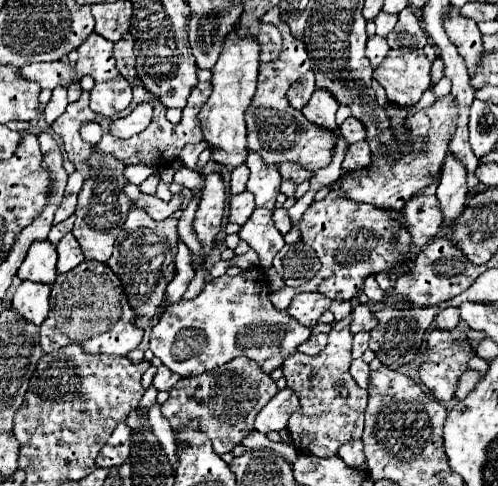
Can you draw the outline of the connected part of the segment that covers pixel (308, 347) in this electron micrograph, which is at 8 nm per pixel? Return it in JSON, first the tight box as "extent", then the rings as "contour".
{"extent":[298,333,326,355],"contour":[[[318,333],[318,335],[310,335],[308,341],[298,345],[298,351],[306,353],[306,355],[316,355],[318,351],[322,351],[322,345],[326,345],[326,335]]]}

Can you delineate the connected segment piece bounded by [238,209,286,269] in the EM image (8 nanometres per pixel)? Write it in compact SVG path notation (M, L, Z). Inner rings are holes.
M256 209L250 215L250 219L240 227L238 237L246 241L260 255L262 269L270 269L272 259L286 245L282 233L274 227L272 211L266 211L266 209Z

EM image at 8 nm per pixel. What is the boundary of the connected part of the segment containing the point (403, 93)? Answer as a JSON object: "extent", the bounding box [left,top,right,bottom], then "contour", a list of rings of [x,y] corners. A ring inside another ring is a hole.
{"extent":[374,47,432,107],"contour":[[[400,47],[392,49],[384,63],[374,69],[374,79],[386,89],[392,105],[410,107],[432,85],[430,67],[432,63],[422,49]]]}

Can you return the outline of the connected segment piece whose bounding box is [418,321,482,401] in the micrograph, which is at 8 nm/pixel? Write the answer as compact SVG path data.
M464 321L458 323L458 327L452 331L452 335L450 335L450 331L438 331L438 329L428 333L418 373L420 373L422 383L430 389L430 393L438 401L450 401L454 397L456 383L458 383L460 375L468 369L468 359L476 353L478 339L482 339L482 331L472 331Z

